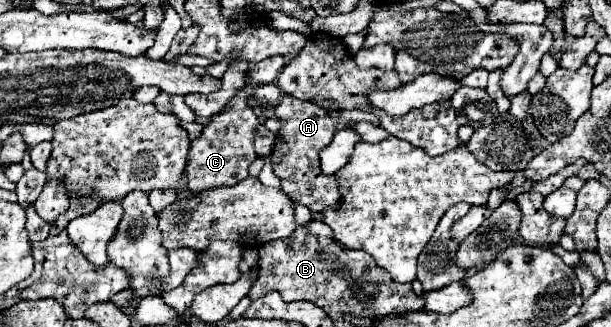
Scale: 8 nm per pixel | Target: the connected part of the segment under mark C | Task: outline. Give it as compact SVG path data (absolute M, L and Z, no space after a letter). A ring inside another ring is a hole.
M247 88L239 90L239 94L229 102L229 106L221 114L211 118L211 124L203 128L201 136L191 140L187 178L189 178L189 190L193 194L199 194L207 188L217 188L217 186L235 186L249 174L247 166L257 158L253 150L253 140L259 126L259 118L251 110L247 98L249 98Z

